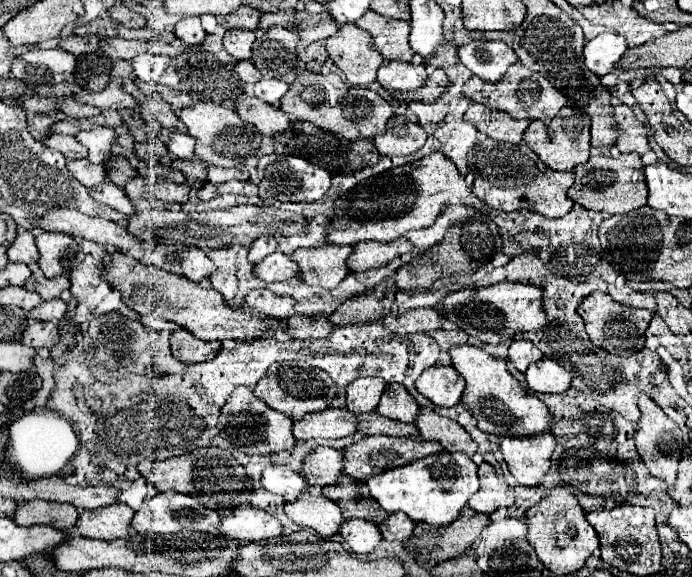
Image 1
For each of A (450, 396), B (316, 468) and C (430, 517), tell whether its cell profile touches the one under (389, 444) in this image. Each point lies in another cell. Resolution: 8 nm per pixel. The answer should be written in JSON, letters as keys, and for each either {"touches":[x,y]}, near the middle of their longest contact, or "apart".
{"A":"apart","B":{"touches":[342,462]},"C":{"touches":[405,463]}}

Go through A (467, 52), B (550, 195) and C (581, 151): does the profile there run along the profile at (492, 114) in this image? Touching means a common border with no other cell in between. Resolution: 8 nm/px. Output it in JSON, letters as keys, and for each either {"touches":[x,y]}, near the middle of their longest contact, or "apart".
{"A":"apart","B":{"touches":[504,141]},"C":{"touches":[524,130]}}

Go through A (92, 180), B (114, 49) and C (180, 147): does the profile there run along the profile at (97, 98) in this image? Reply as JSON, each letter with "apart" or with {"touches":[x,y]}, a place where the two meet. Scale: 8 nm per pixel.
{"A":"apart","B":"apart","C":"apart"}

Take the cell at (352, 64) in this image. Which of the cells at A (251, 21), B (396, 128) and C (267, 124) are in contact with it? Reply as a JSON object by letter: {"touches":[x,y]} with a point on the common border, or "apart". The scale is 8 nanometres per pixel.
{"A":"apart","B":"apart","C":"apart"}

